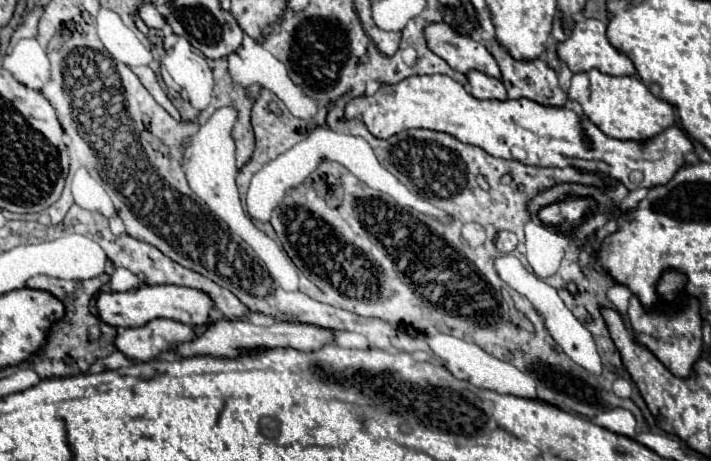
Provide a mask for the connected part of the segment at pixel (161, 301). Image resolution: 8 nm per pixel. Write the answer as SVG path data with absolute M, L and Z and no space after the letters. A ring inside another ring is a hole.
M145 285L127 293L101 291L97 295L97 315L103 323L111 327L141 327L157 317L167 317L173 321L181 321L185 325L203 325L207 323L209 309L213 307L211 299L197 289L179 287L179 285Z

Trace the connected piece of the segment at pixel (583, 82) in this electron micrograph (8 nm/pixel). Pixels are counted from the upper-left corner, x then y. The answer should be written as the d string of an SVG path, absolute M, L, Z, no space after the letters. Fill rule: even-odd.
M597 69L575 73L569 97L579 101L587 117L613 139L653 139L657 131L665 131L675 123L677 107L655 97L637 77L611 77Z

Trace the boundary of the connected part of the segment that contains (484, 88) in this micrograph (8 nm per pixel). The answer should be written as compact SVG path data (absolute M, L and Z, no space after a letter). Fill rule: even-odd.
M469 71L467 73L471 95L477 99L507 99L505 85L499 79L493 79L481 71Z

